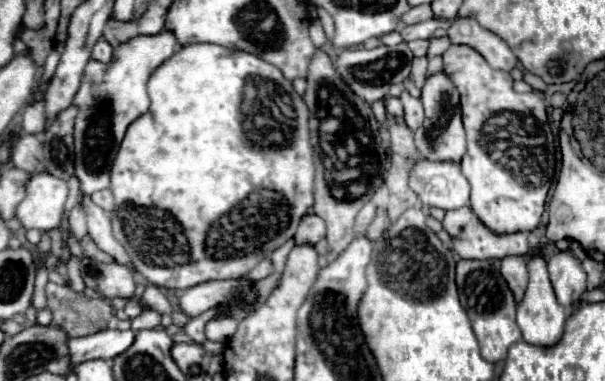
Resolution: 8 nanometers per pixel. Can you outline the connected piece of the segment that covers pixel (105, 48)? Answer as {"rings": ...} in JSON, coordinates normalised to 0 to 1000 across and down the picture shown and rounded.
{"rings":[[[162,105],[152,131],[152,152],[162,163],[182,163],[185,157],[185,121],[175,105]]]}

